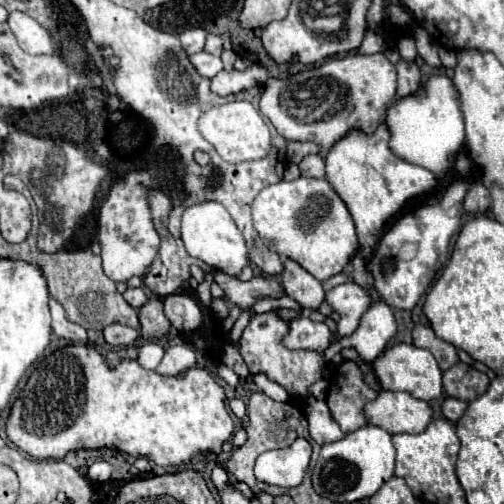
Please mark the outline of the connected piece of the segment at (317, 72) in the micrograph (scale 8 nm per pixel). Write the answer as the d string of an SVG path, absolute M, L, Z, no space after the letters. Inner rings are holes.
M372 54L372 56L344 56L344 58L332 58L324 62L318 68L294 74L286 80L270 78L264 86L264 94L260 98L260 112L270 118L274 128L280 136L286 140L300 140L300 142L316 142L320 148L330 150L336 140L340 140L350 128L362 128L364 132L376 130L380 122L384 122L386 108L392 104L396 96L396 68L384 54Z

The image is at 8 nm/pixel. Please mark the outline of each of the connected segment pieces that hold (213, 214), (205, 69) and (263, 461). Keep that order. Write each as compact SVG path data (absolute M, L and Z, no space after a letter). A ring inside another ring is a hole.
M200 202L184 210L182 214L182 242L192 258L198 258L218 272L238 276L248 264L248 250L240 230L236 228L228 210L218 202Z
M206 52L192 54L192 56L188 56L188 60L196 68L196 72L202 74L202 76L206 76L206 78L214 78L222 70L222 60L218 56L206 54Z
M296 438L290 446L280 450L268 450L260 454L256 460L254 474L260 482L274 484L274 486L298 486L304 480L308 462L310 462L310 448L304 438Z

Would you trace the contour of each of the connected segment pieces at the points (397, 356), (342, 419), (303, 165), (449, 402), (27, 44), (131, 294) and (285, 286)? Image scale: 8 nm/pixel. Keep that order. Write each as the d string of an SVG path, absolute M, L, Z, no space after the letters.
M394 344L392 348L386 348L372 364L376 378L380 380L382 390L402 390L410 396L430 402L434 398L442 396L442 372L434 360L434 356L428 350L416 348L412 344Z
M346 360L338 366L334 378L330 380L326 404L332 418L340 424L340 430L348 434L366 424L362 406L376 396L378 394L364 384L358 366L352 360Z
M320 154L304 156L300 162L300 174L306 178L324 178L324 160Z
M446 396L444 404L442 404L442 414L446 416L446 420L450 420L450 422L454 424L454 422L458 422L458 418L464 414L466 406L468 406L468 404L466 404L464 400L458 400L458 398L450 398L450 396Z
M12 12L8 16L8 26L16 36L20 48L28 54L54 54L56 46L44 26L22 12Z
M128 288L128 290L124 292L124 300L126 300L130 306L140 308L140 306L144 306L144 302L148 300L148 296L144 294L142 288Z
M284 260L280 284L284 294L294 298L306 310L318 310L320 304L324 302L326 294L322 290L322 284L294 260Z

